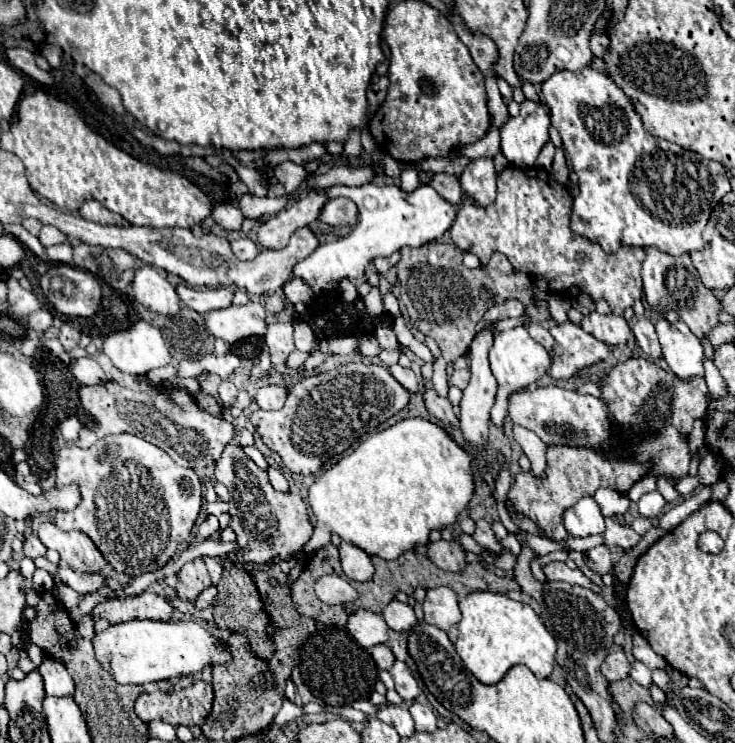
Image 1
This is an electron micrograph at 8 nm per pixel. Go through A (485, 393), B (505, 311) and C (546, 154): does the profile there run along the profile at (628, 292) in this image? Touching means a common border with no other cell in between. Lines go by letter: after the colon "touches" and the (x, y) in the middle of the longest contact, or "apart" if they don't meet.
A: apart
B: apart
C: touches (541, 168)

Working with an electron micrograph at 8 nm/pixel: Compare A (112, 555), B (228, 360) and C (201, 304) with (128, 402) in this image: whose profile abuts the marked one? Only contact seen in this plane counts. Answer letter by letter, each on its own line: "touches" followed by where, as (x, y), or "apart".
A: touches (148, 442)
B: apart
C: apart

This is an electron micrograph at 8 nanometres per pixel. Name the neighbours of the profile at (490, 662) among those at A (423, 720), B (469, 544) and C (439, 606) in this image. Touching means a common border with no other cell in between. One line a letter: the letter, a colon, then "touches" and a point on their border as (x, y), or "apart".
A: apart
B: apart
C: touches (459, 611)

